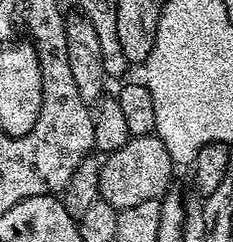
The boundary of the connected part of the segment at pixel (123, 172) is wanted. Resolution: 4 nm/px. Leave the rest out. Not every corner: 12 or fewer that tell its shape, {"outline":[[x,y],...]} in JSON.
{"outline":[[155,133],[100,164],[100,198],[118,213],[161,200],[174,164]]}

